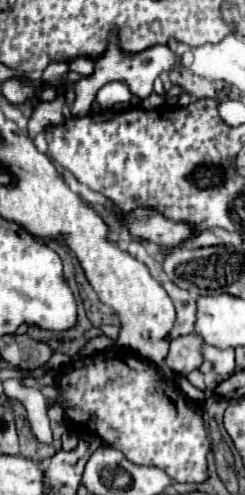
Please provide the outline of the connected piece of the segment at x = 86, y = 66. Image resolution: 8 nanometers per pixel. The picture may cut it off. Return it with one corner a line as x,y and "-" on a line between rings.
78,56
76,60
70,60
68,66
70,66
70,70
76,70
76,72
80,72
80,74
84,74
84,76
86,76
88,72
92,72
92,68
94,68
92,60
90,60
90,58
84,58
84,56

